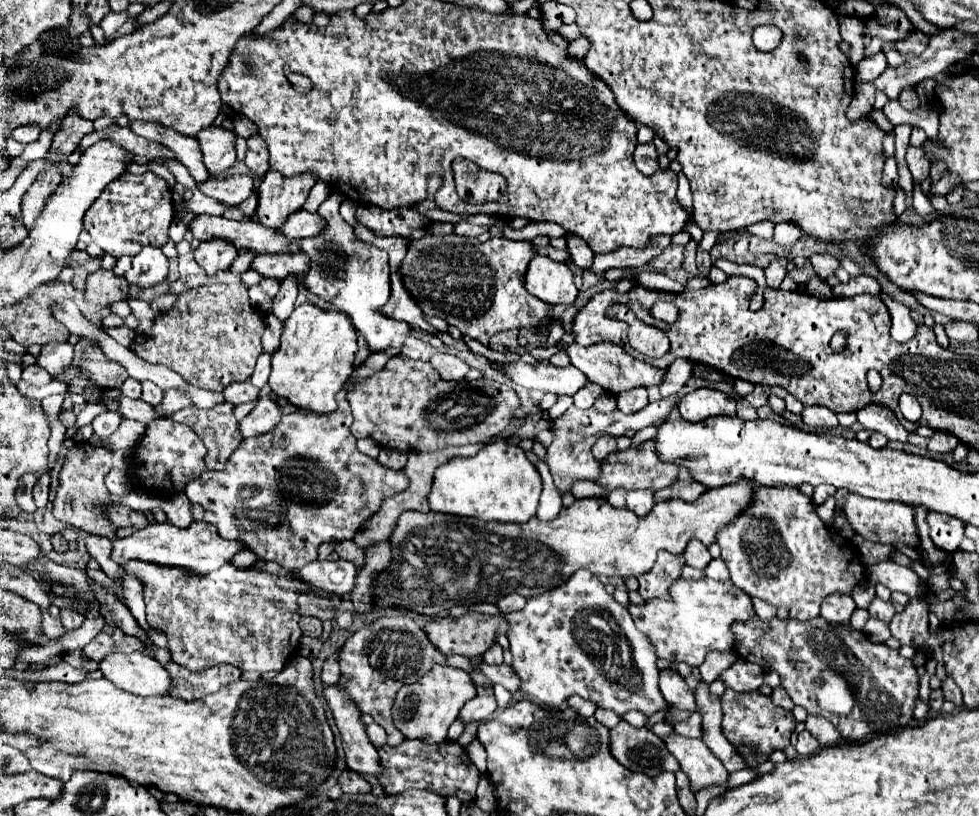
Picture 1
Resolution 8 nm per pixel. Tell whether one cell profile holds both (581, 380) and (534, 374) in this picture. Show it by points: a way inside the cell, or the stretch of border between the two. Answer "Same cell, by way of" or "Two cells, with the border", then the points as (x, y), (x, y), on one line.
Same cell, by way of (556, 384)

